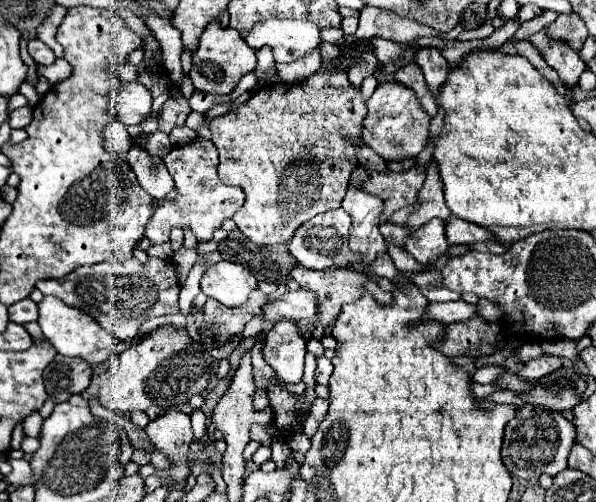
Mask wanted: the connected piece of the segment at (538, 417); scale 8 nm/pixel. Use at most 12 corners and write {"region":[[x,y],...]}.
{"region":[[523,405],[505,427],[503,463],[519,479],[567,469],[575,425]]}

